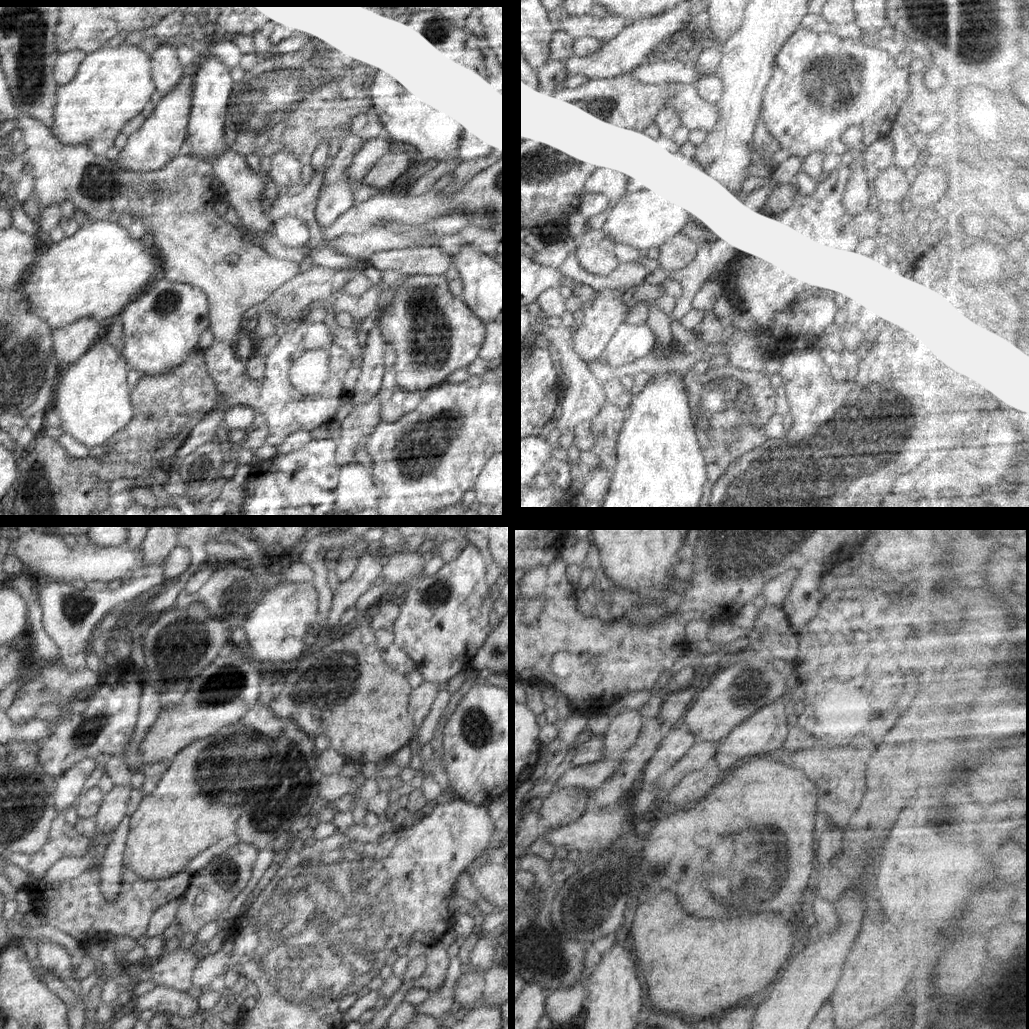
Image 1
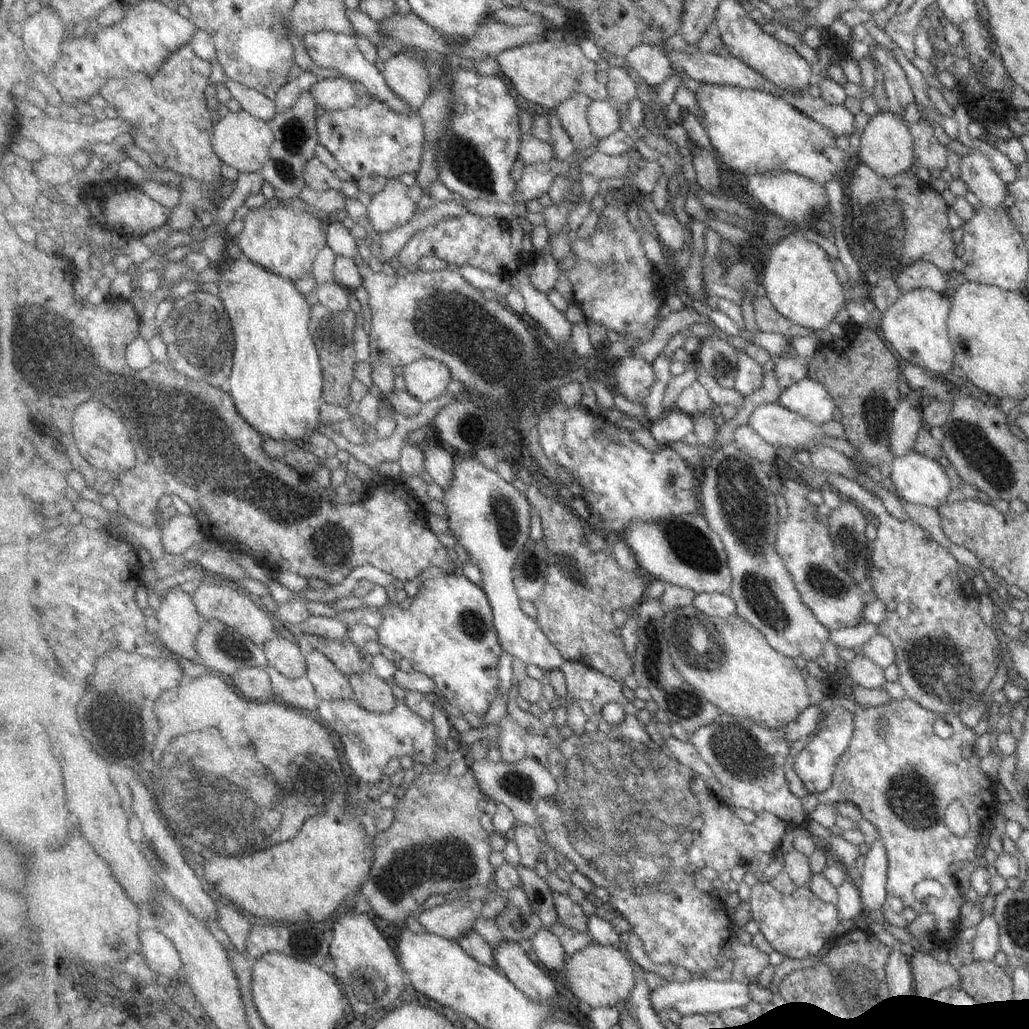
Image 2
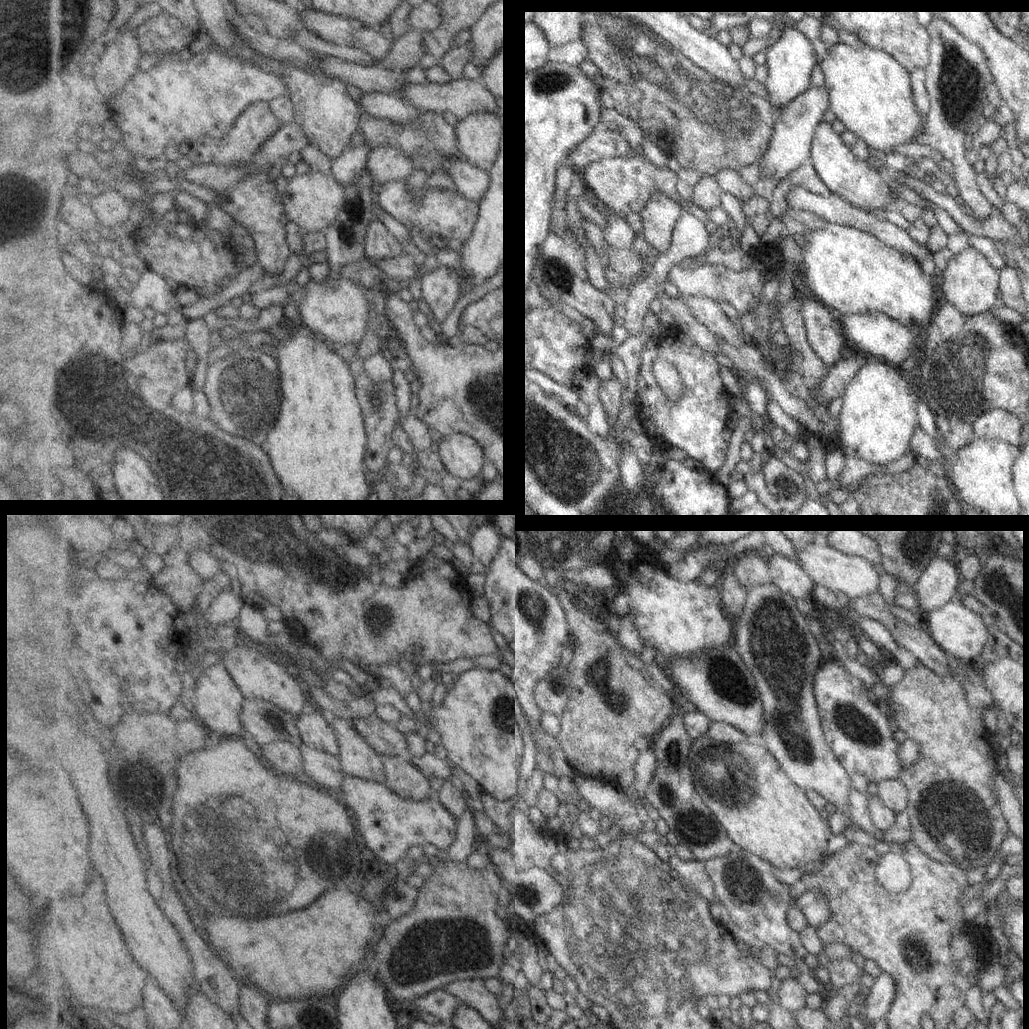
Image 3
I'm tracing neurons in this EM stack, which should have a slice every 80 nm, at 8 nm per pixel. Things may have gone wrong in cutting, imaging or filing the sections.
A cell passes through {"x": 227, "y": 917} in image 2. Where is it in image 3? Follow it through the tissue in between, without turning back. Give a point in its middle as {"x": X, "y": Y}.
{"x": 255, "y": 1008}

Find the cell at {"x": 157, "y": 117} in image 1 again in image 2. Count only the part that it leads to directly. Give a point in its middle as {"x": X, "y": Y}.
{"x": 740, "y": 32}

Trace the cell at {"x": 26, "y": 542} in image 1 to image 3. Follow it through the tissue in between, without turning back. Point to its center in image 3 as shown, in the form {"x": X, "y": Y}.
{"x": 854, "y": 575}

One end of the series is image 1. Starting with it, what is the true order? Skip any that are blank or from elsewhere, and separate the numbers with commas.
1, 3, 2

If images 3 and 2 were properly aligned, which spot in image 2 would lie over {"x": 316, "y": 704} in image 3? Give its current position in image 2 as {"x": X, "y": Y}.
{"x": 283, "y": 630}

